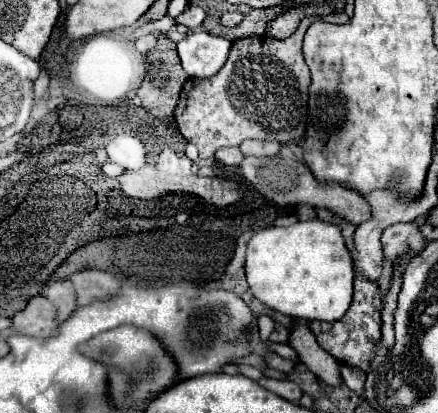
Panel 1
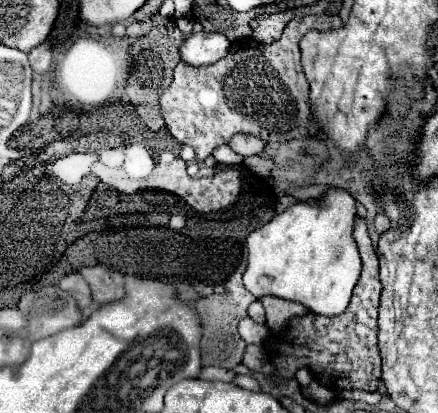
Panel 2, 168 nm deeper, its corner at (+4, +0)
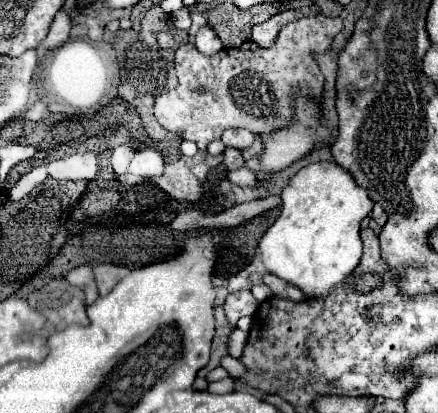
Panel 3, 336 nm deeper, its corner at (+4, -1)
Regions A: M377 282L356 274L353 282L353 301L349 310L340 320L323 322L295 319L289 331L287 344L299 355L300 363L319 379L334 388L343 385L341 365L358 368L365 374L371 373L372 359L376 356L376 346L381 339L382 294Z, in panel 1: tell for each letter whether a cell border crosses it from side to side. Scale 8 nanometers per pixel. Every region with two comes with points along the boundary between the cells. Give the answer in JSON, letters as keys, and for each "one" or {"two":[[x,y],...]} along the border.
{"A":{"two":[[309,321],[308,327],[317,343],[340,365]]}}

